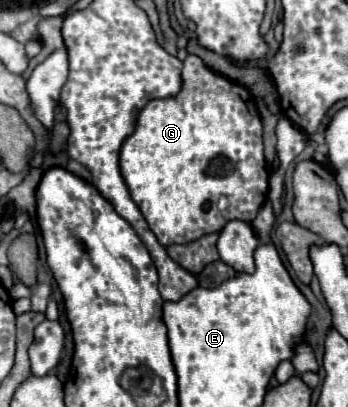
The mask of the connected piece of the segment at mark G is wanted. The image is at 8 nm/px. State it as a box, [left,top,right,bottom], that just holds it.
[120,54,268,246]

